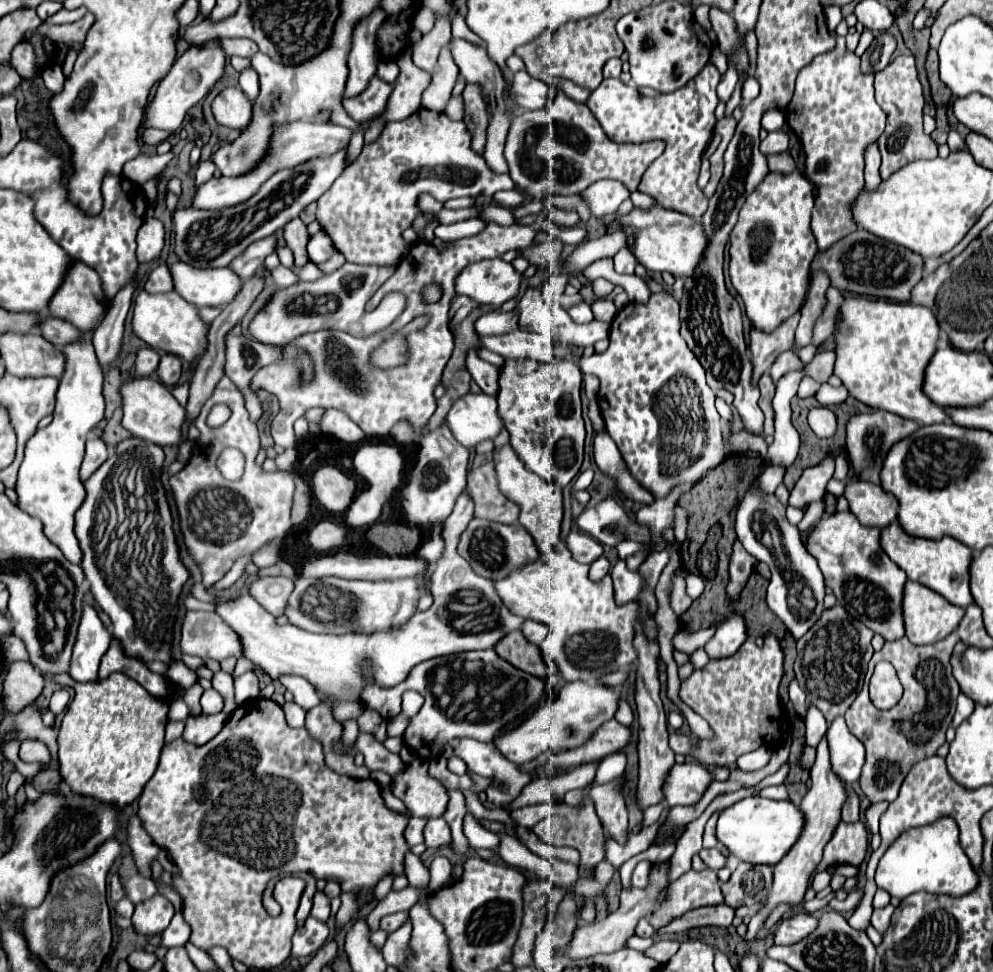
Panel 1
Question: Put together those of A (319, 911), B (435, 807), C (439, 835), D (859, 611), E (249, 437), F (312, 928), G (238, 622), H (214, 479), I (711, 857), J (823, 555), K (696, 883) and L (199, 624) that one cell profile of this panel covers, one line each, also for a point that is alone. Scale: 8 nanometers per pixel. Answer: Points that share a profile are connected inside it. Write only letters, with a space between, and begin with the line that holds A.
A
B
C
D J
E H
F
G
I
K
L

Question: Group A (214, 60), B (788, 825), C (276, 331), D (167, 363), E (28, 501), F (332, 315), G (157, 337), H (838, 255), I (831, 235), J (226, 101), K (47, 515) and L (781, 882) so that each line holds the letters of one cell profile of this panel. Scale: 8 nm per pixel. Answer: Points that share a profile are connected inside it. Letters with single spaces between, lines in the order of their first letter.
A
B
C F
D
E K
G
H
I
J
L

